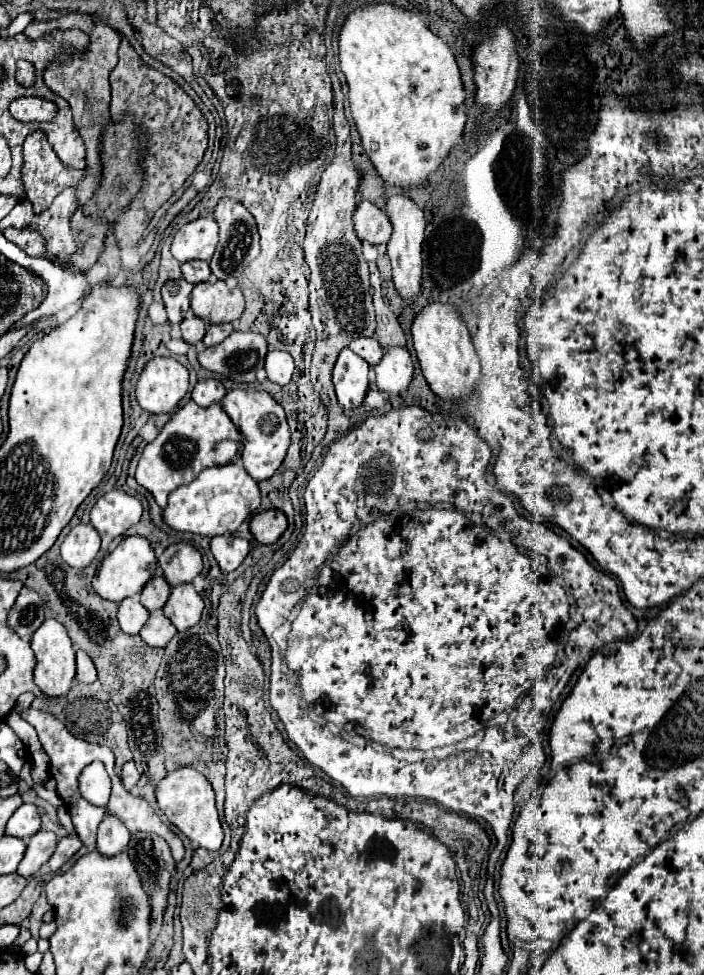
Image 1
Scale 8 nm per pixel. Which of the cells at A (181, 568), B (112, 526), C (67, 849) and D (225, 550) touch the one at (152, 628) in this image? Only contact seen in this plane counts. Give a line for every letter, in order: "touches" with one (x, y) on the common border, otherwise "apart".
A: apart
B: apart
C: apart
D: apart

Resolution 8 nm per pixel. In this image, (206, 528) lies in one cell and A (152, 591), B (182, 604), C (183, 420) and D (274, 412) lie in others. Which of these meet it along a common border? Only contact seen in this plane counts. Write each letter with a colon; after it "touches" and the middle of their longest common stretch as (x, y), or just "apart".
A: apart
B: apart
C: touches (183, 484)
D: touches (246, 470)

